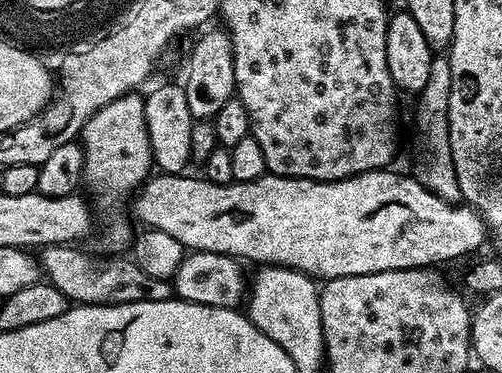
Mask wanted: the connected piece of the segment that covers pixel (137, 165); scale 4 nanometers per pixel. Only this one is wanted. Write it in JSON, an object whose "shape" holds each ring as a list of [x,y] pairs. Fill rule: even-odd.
{"shape":[[[134,91],[107,103],[107,107],[99,107],[82,127],[79,144],[83,155],[81,175],[84,187],[89,188],[88,196],[93,196],[105,213],[125,200],[126,204],[149,180],[154,168],[153,152],[147,139],[144,96]]]}

